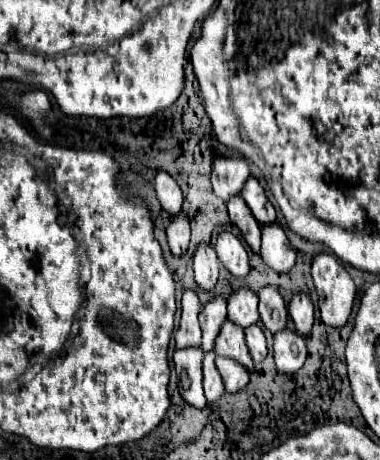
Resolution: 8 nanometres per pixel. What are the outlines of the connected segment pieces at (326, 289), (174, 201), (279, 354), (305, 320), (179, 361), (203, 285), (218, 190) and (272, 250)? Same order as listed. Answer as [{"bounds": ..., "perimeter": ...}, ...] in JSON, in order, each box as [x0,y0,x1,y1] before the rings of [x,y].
[{"bounds":[312,253,356,329],"perimeter":[[[320,253],[312,261],[312,279],[318,293],[322,321],[334,329],[344,327],[356,297],[352,277],[334,255]]]},{"bounds":[154,171,184,215],"perimeter":[[[158,171],[154,189],[156,189],[156,197],[158,197],[162,209],[170,215],[178,215],[178,211],[182,209],[182,201],[184,201],[178,183],[166,171]]]},{"bounds":[274,329,306,373],"perimeter":[[[290,329],[274,335],[274,361],[280,373],[296,373],[306,361],[306,341]]]},{"bounds":[288,293,314,337],"perimeter":[[[296,293],[290,301],[288,313],[296,325],[296,331],[302,337],[308,337],[312,331],[312,323],[314,323],[314,305],[312,305],[310,297],[306,293]]]},{"bounds":[174,351,206,407],"perimeter":[[[174,351],[174,369],[178,373],[178,391],[182,399],[192,407],[206,407],[206,397],[202,391],[202,351]]]},{"bounds":[194,245,220,293],"perimeter":[[[200,245],[194,253],[194,279],[202,291],[208,293],[214,289],[218,279],[218,267],[220,267],[220,261],[214,249],[208,245]]]},{"bounds":[212,157,250,201],"perimeter":[[[216,157],[212,169],[212,187],[218,197],[228,201],[230,197],[238,197],[250,177],[250,167],[246,159],[228,159]]]},{"bounds":[262,223,296,273],"perimeter":[[[280,223],[262,227],[262,251],[264,263],[276,273],[288,273],[296,263],[296,253]]]}]

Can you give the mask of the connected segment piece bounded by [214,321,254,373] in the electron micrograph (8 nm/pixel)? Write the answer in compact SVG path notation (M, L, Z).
M226 321L220 329L220 335L216 339L216 347L214 347L216 355L220 357L228 357L228 359L234 359L238 363L244 365L246 371L254 371L254 363L252 363L252 357L248 353L248 347L246 347L246 341L244 341L244 329Z

